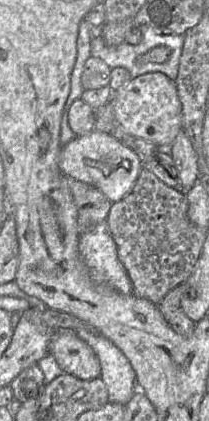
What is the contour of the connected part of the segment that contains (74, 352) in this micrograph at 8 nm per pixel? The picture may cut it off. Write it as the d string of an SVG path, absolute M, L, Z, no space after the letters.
M72 330L54 333L49 354L64 371L81 380L101 378L100 362L93 349Z

